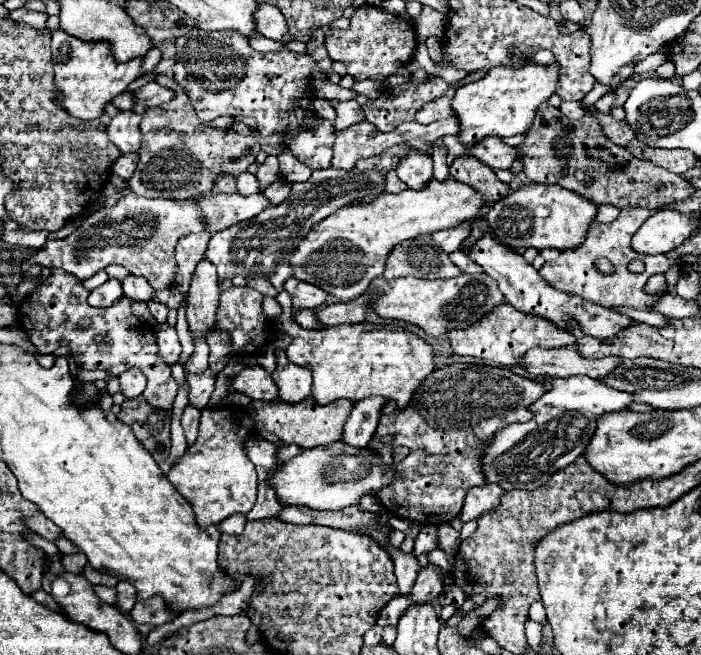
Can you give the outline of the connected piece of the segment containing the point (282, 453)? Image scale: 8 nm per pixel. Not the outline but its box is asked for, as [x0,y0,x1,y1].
[276,444,302,462]

